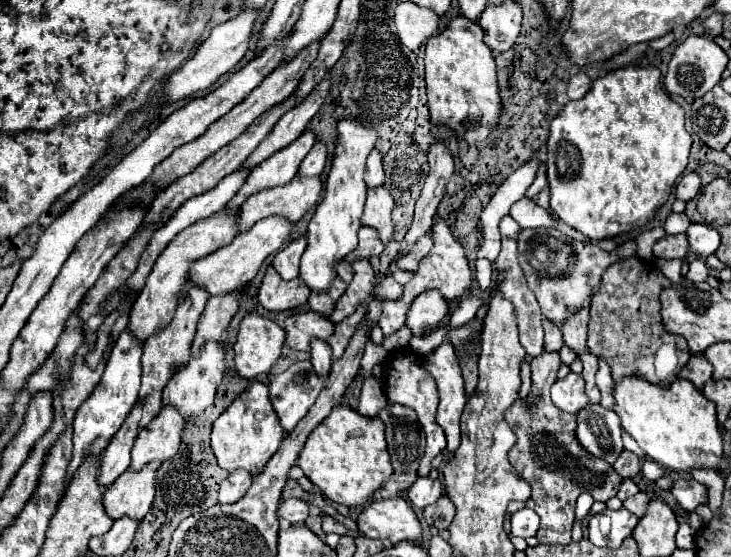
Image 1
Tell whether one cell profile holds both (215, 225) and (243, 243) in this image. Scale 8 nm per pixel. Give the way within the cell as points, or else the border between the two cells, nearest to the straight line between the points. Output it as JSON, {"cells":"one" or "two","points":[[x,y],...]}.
{"cells":"two","points":[[187,272],[192,262],[205,258],[208,254],[213,254],[218,248],[226,246],[239,233]]}

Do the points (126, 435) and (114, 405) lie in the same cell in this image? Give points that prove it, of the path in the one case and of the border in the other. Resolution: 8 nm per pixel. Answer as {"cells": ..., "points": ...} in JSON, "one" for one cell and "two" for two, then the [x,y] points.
{"cells":"two","points":[[102,455],[110,445],[110,440],[118,433],[122,424],[130,415],[133,407],[139,403]]}

